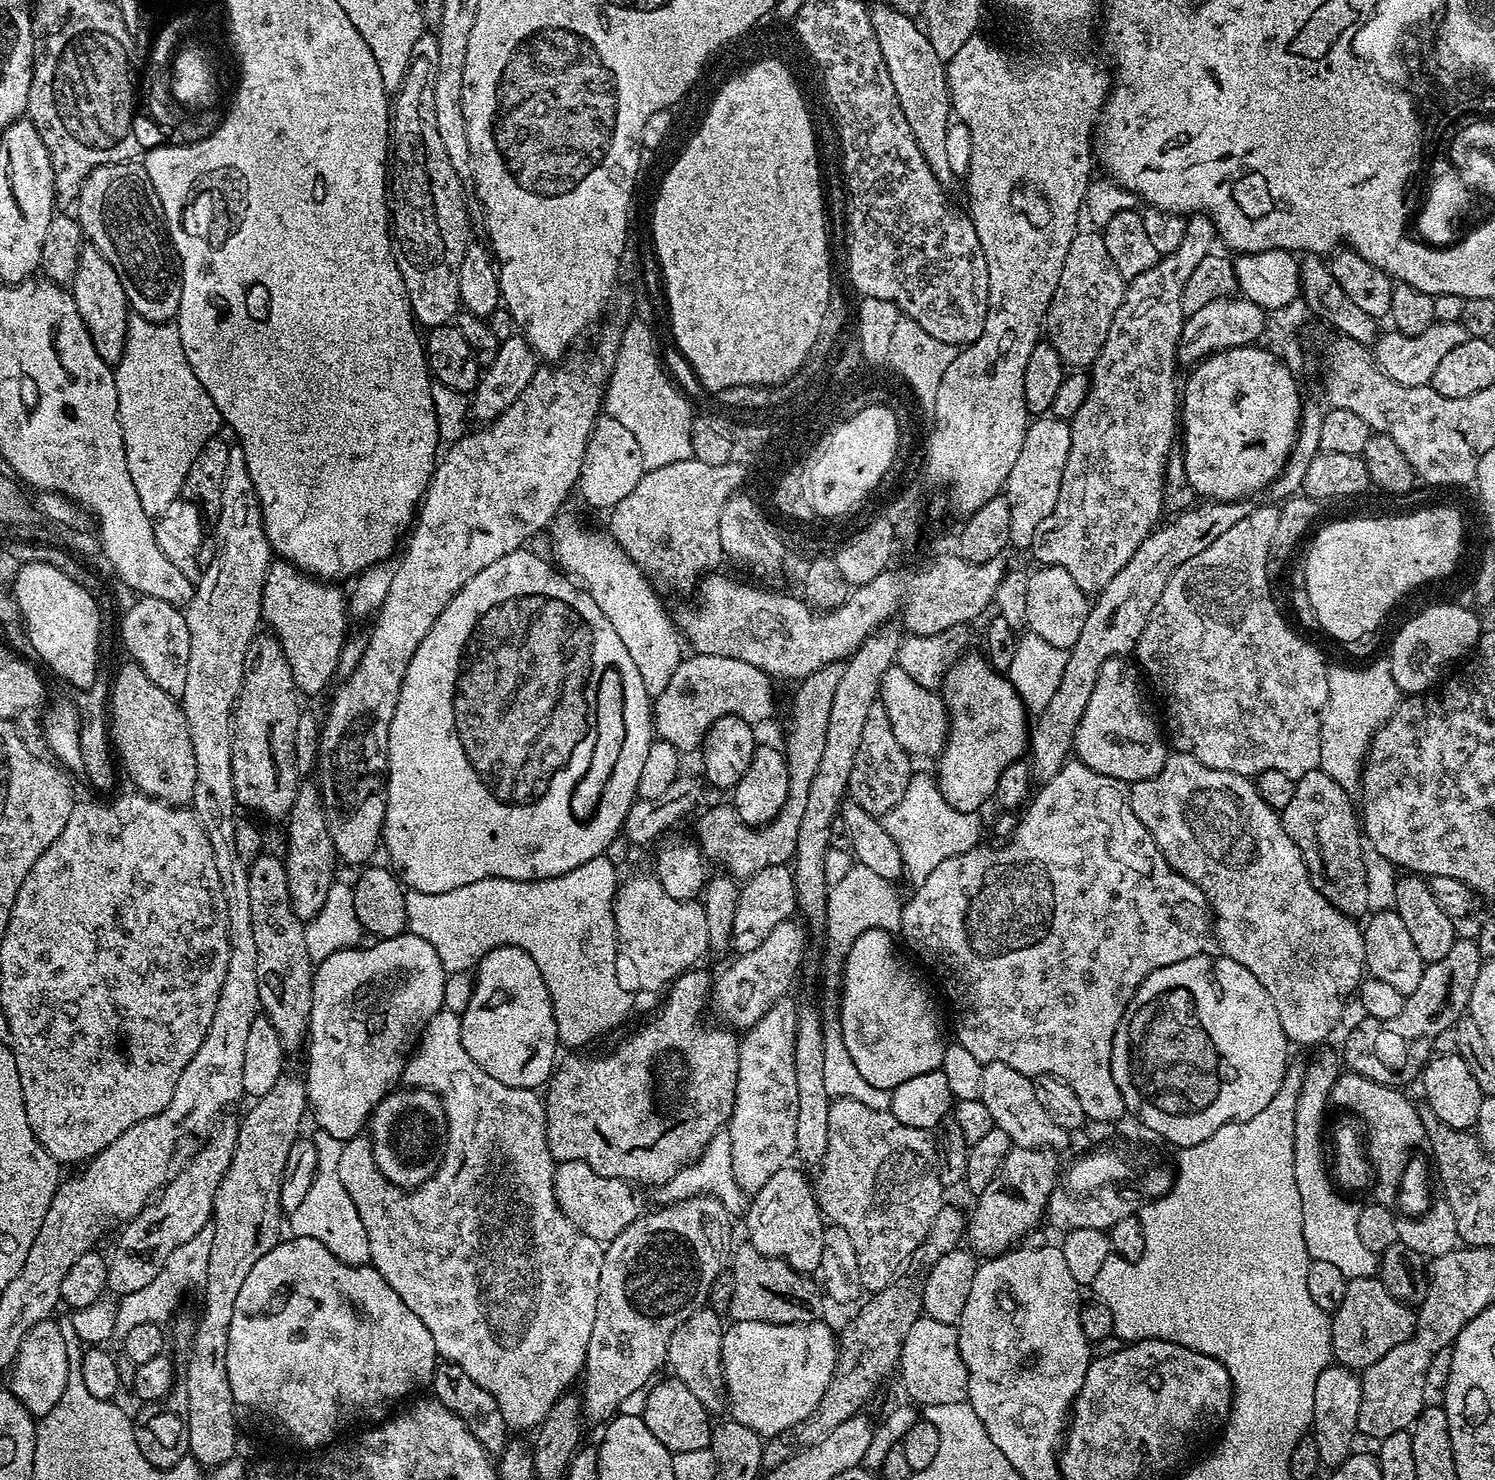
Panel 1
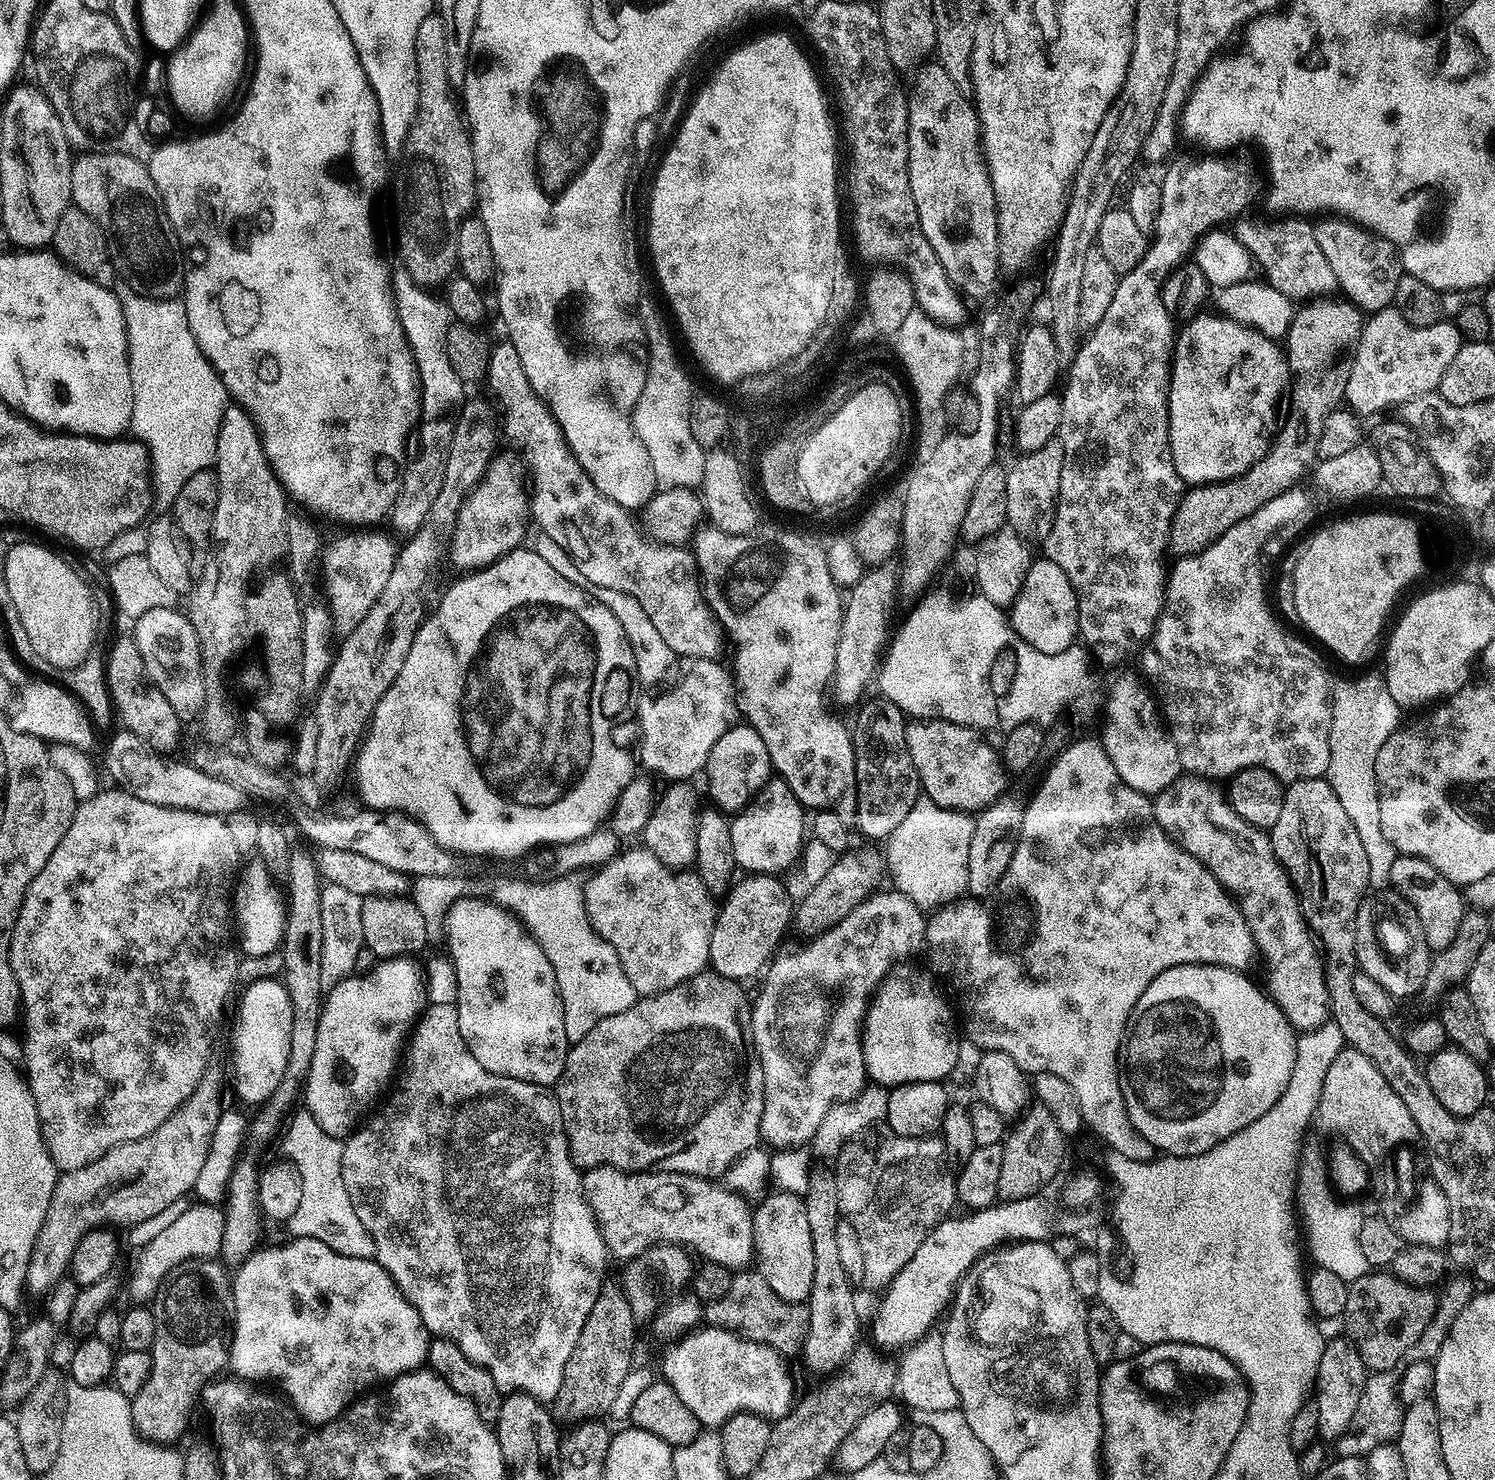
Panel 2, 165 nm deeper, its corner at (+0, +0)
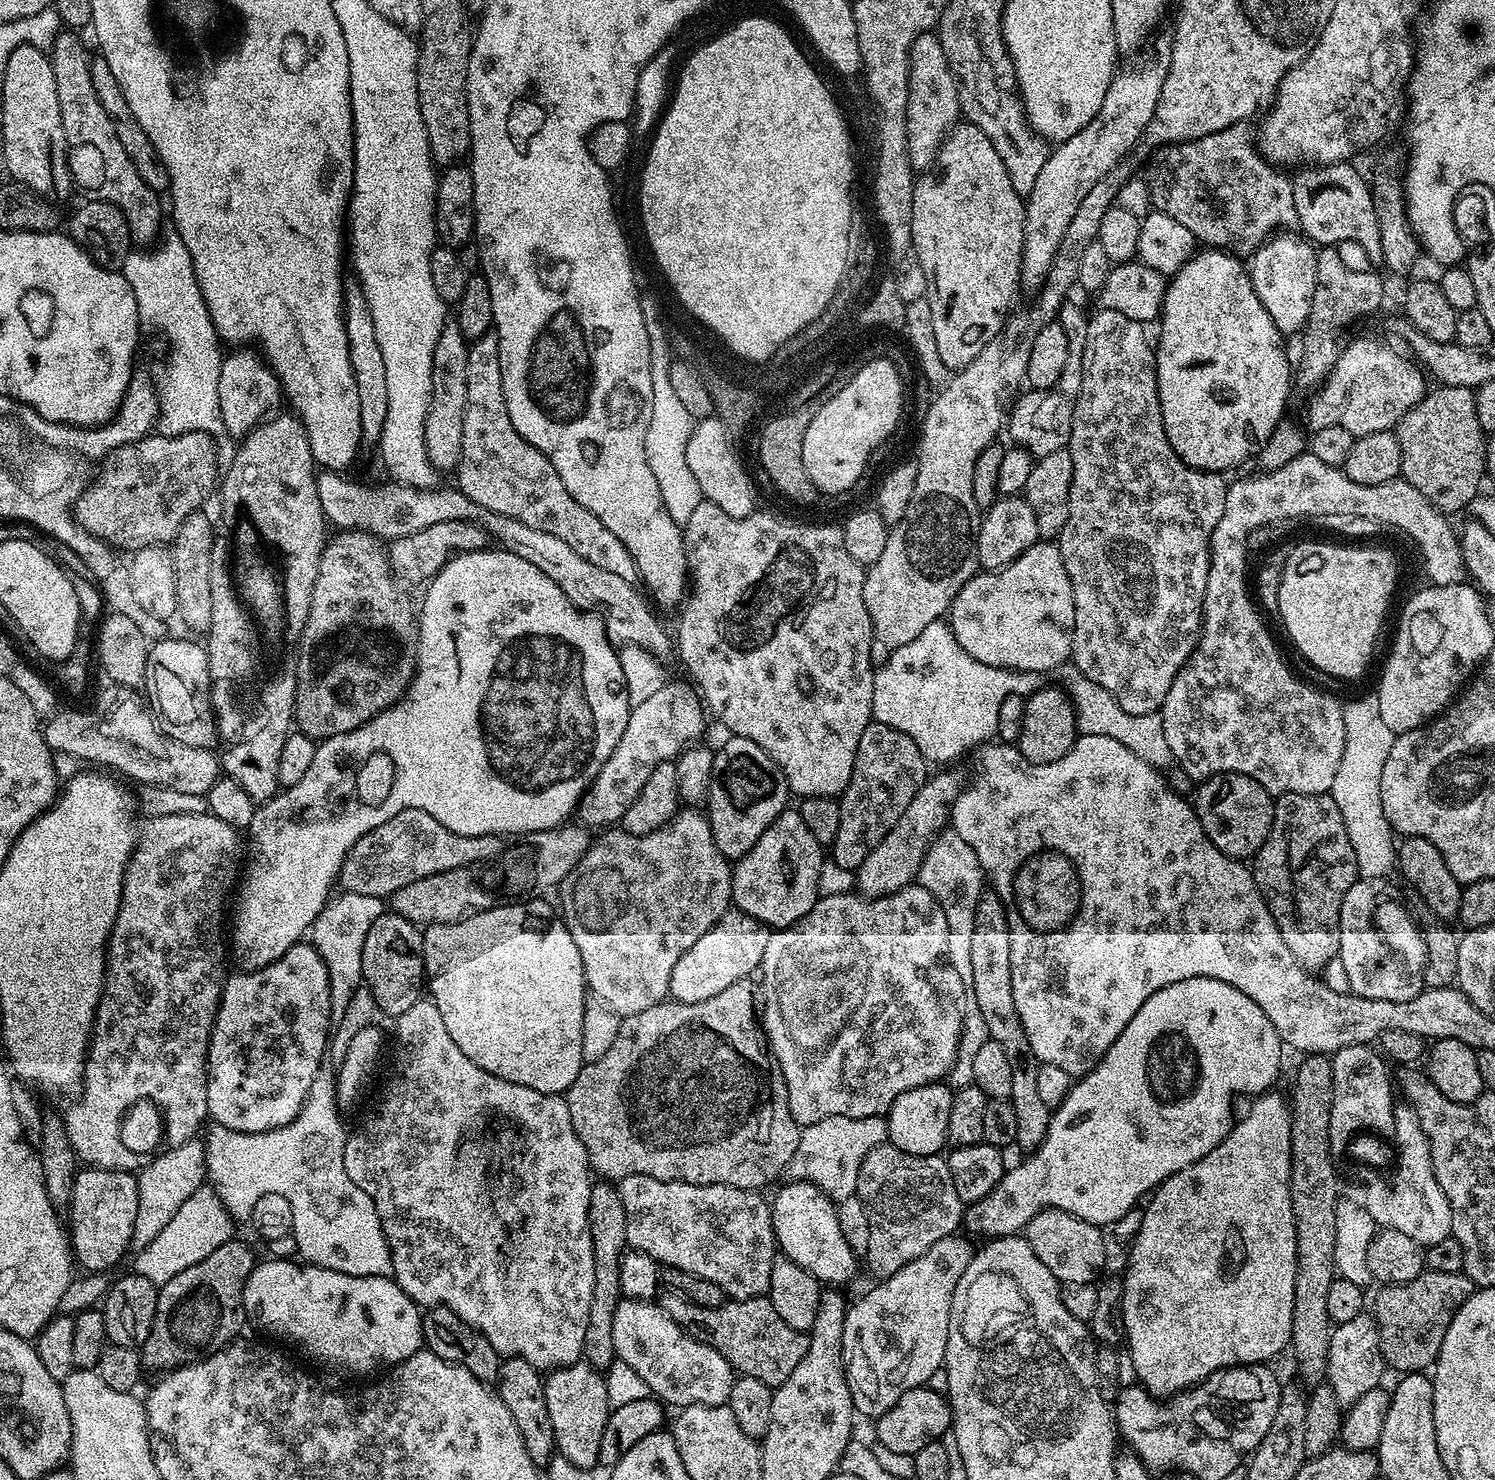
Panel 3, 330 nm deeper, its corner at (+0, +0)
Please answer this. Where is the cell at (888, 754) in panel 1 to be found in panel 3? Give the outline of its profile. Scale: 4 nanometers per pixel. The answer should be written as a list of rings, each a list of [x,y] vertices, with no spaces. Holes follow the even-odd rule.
[[[871,723],[862,730],[854,758],[854,770],[843,796],[839,797],[842,823],[838,838],[830,846],[830,860],[844,872],[855,873],[870,858],[870,850],[890,834],[894,822],[906,814],[906,806],[918,794],[930,775],[924,752],[914,746],[914,738],[885,724]]]

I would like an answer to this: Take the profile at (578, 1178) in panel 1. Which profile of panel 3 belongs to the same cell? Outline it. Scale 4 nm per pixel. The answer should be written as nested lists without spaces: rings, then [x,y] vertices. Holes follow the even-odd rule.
[[[630,1174],[630,1178],[622,1178],[618,1181],[622,1204],[626,1206],[626,1238],[628,1248],[637,1252],[645,1252],[649,1258],[664,1268],[677,1268],[686,1270],[686,1274],[694,1274],[698,1278],[706,1278],[706,1282],[714,1282],[722,1286],[725,1297],[733,1300],[745,1300],[755,1296],[763,1296],[770,1286],[770,1272],[778,1255],[776,1235],[772,1225],[772,1210],[767,1199],[763,1200],[759,1191],[751,1188],[735,1188],[725,1184],[687,1184],[677,1180],[659,1180],[650,1178],[646,1174]]]

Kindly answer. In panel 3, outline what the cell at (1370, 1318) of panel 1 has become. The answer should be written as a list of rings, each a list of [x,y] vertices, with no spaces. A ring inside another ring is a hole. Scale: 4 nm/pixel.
[[[1425,1270],[1418,1278],[1405,1284],[1390,1284],[1379,1289],[1376,1296],[1376,1329],[1385,1365],[1396,1374],[1424,1372],[1435,1365],[1442,1350],[1442,1338],[1454,1322],[1454,1314],[1472,1297],[1472,1279],[1463,1272],[1442,1274]]]

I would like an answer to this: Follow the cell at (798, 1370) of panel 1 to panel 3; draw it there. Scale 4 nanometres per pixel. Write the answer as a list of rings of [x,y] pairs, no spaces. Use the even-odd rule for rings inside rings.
[[[621,1298],[614,1310],[612,1337],[616,1359],[635,1370],[638,1378],[646,1382],[649,1393],[665,1405],[688,1408],[692,1404],[727,1404],[737,1377],[730,1362],[722,1358],[717,1348],[698,1342],[681,1330],[659,1303]]]

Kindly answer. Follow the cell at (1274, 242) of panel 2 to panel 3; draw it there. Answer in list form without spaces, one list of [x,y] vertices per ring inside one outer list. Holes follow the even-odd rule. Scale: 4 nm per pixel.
[[[1245,122],[1226,126],[1226,130],[1218,130],[1218,134],[1206,134],[1206,138],[1157,147],[1146,173],[1153,209],[1182,222],[1201,245],[1233,254],[1251,254],[1273,234],[1295,229],[1300,219],[1298,210],[1294,210],[1289,173],[1284,173],[1287,171],[1281,170],[1268,157],[1261,156],[1253,140],[1253,125]]]

